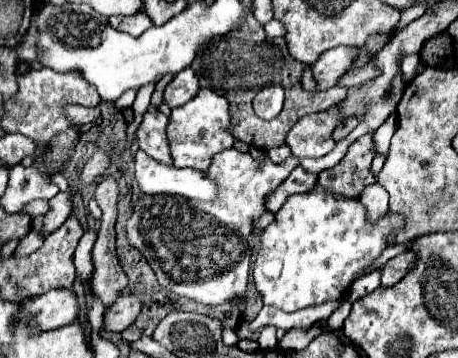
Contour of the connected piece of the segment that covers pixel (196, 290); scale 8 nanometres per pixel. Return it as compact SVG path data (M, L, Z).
M399 69L397 75L393 78L391 87L387 93L387 97L365 116L361 118L357 127L346 137L346 140L338 142L332 150L332 154L318 158L318 160L300 160L296 156L288 156L284 162L274 164L268 156L264 156L264 162L256 162L250 152L240 152L236 148L232 150L222 150L220 154L216 154L212 158L212 166L208 166L206 174L208 178L212 178L216 182L216 190L218 190L218 198L212 202L196 202L196 200L188 200L188 198L180 198L180 196L168 196L168 194L156 194L156 196L146 196L142 194L134 204L132 204L132 214L126 222L126 236L130 246L134 246L136 250L140 250L144 254L144 258L148 260L150 268L154 270L160 286L164 286L168 292L174 292L178 296L208 304L208 306L218 306L222 302L230 302L236 296L242 296L246 292L246 284L248 284L248 272L250 272L250 256L252 250L256 248L256 234L252 228L252 218L260 216L266 208L264 208L264 200L266 196L296 168L296 166L314 166L314 172L322 172L326 168L336 166L348 146L354 141L368 132L374 132L384 121L396 112L398 103L402 98L405 83L403 82L402 71Z

